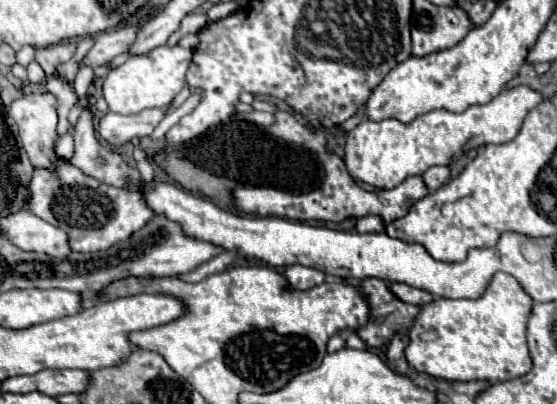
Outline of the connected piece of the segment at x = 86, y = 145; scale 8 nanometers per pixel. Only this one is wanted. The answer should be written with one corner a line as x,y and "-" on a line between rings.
87,109
81,111
81,117
75,127
75,153
69,163
73,163
77,169
85,171
85,175
105,185
137,187
139,181
137,169
127,167
121,155
109,151
103,143
99,143
93,125
93,115

